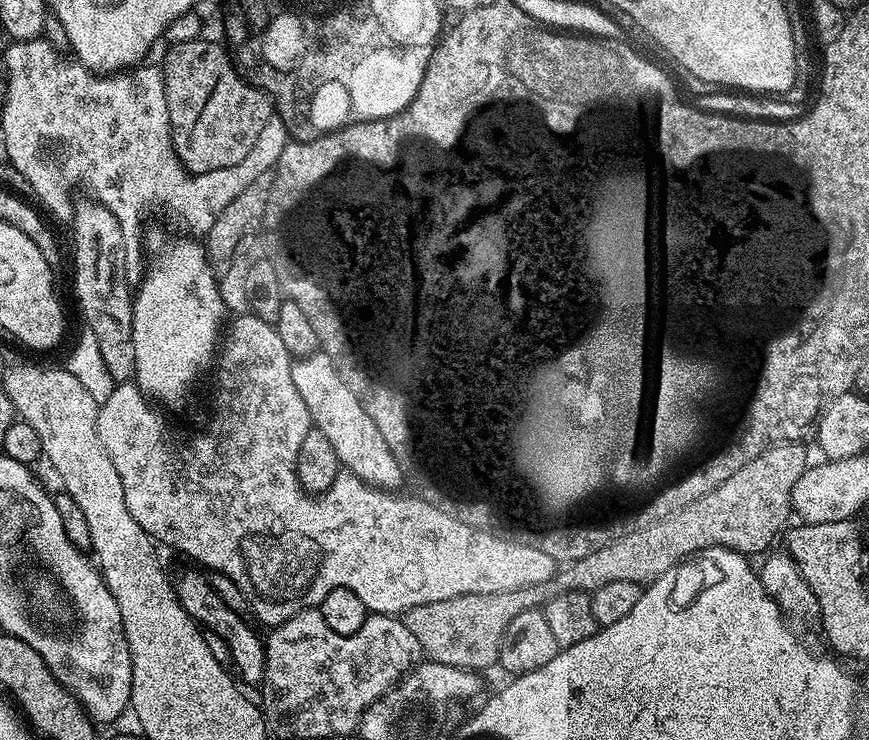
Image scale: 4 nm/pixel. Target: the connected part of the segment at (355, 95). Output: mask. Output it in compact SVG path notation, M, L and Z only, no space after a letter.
M388 41L388 50L382 50L382 53L378 53L378 59L372 60L372 72L358 72L356 86L348 84L346 88L352 114L361 119L381 120L400 113L421 86L427 61L425 47L399 44L394 52L394 42Z

